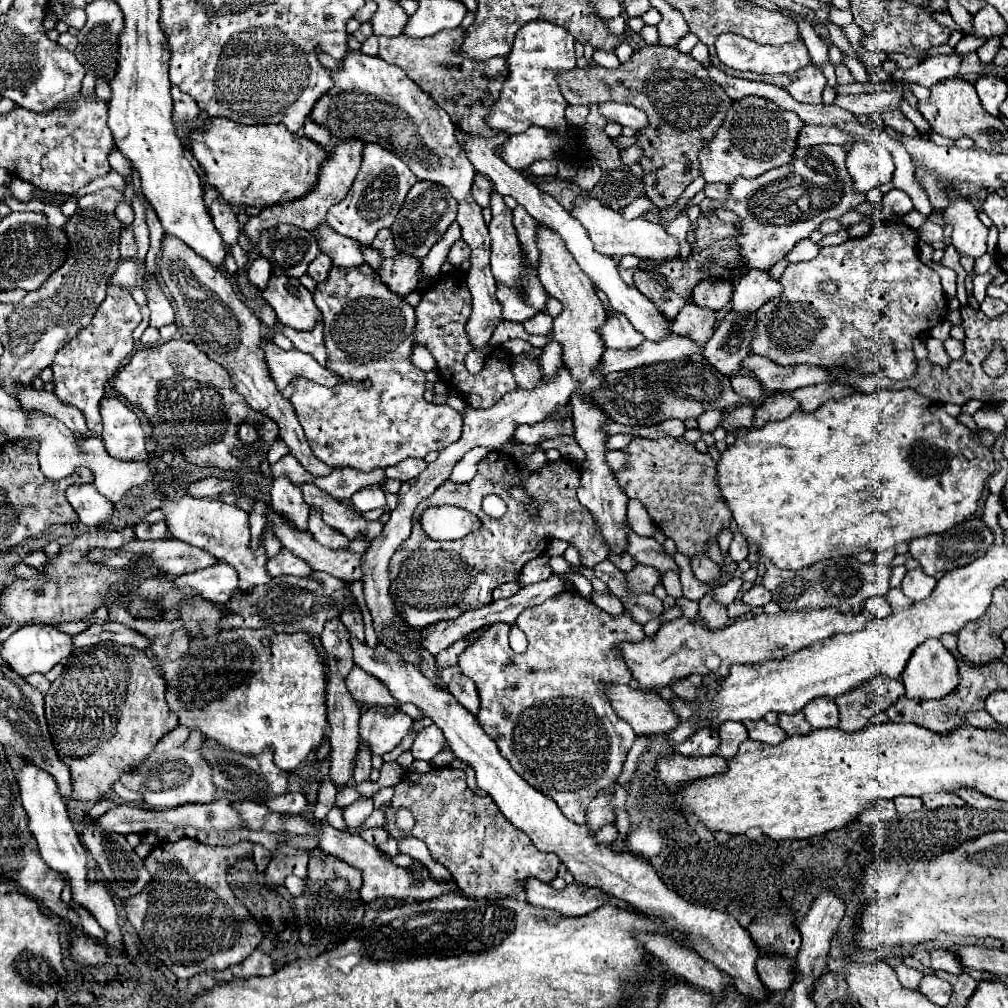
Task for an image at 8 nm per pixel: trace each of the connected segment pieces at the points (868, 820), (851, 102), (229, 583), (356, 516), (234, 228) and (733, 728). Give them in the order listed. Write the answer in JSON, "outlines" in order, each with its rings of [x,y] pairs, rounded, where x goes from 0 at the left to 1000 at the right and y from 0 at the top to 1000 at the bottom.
{"outlines":[[[[874,794],[874,798],[870,798],[870,802],[862,802],[862,806],[856,806],[852,810],[852,815],[856,817],[870,817],[876,813],[884,813],[890,808],[888,798],[882,794]]],[[[890,83],[886,91],[866,91],[866,93],[830,93],[826,103],[842,109],[848,115],[862,115],[862,111],[870,111],[872,107],[890,107],[896,99],[896,83]]],[[[217,558],[209,563],[201,563],[174,573],[172,585],[182,583],[189,583],[189,589],[199,591],[201,597],[221,601],[223,597],[227,597],[231,585],[235,583],[235,567],[231,567],[227,560]]],[[[299,480],[299,488],[305,502],[318,508],[320,518],[342,530],[346,536],[352,536],[356,530],[362,530],[364,538],[368,538],[378,530],[378,518],[362,516],[354,506],[332,496],[328,490],[316,486],[313,480]]],[[[213,198],[207,204],[207,212],[209,212],[209,218],[211,218],[215,230],[219,232],[223,244],[235,242],[235,236],[237,236],[237,220],[235,220],[235,214],[229,208],[229,204],[223,202],[223,200]]],[[[719,716],[713,720],[713,740],[709,744],[711,750],[723,754],[731,748],[731,742],[733,738],[741,732],[741,722],[737,718],[731,718],[731,716]]]]}

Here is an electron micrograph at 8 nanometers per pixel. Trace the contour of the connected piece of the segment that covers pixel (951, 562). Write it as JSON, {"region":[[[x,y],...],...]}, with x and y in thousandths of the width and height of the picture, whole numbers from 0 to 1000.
{"region":[[[963,514],[957,516],[953,520],[949,520],[949,526],[939,526],[934,530],[924,530],[918,534],[910,534],[902,538],[902,550],[914,558],[914,563],[918,569],[928,571],[930,567],[938,565],[945,565],[945,563],[953,563],[957,560],[963,560],[965,556],[969,556],[973,552],[973,540],[983,540],[985,538],[985,528],[983,524],[973,516],[973,514]]]}

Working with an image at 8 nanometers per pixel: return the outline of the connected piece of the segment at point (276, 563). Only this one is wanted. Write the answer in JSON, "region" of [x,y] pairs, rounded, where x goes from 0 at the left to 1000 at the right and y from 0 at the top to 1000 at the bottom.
{"region":[[[279,544],[277,550],[267,554],[263,563],[265,563],[265,567],[269,571],[283,571],[283,569],[289,569],[289,571],[307,571],[307,567],[311,567],[309,562],[303,556],[295,554],[285,544]]]}

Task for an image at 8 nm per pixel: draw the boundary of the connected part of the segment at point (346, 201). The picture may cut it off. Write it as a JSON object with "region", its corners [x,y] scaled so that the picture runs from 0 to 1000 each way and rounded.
{"region":[[[366,141],[360,147],[358,167],[356,167],[356,173],[354,173],[348,188],[336,202],[332,202],[324,210],[322,222],[326,226],[330,226],[334,232],[352,236],[360,244],[366,244],[370,240],[370,234],[378,226],[386,226],[386,222],[390,222],[404,190],[408,188],[408,185],[412,181],[414,181],[414,175],[406,169],[406,165],[398,157],[394,157],[390,151],[382,149],[380,145]]]}

